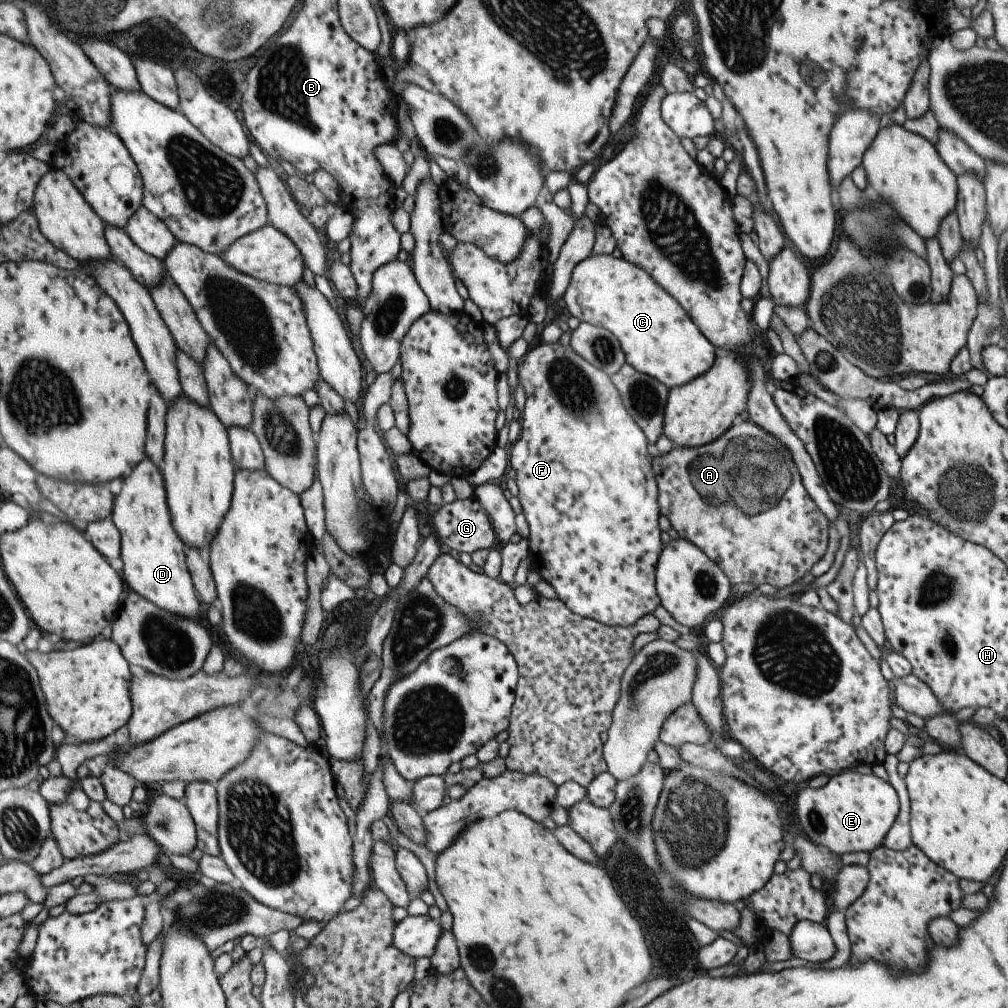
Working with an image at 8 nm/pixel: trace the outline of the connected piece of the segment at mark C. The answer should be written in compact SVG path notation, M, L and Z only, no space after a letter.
M589 255L570 274L562 294L570 316L608 330L620 344L625 363L649 374L667 388L678 387L703 374L715 362L715 350L689 320L677 301L642 268L623 257Z

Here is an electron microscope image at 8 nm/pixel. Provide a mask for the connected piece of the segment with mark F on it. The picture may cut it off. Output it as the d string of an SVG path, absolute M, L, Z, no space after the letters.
M542 340L539 344L535 344L533 349L526 352L517 364L515 372L518 383L521 384L525 394L525 403L521 412L520 431L515 442L510 444L509 466L515 471L514 482L518 490L516 497L520 502L522 514L529 529L526 538L529 566L537 571L541 580L553 587L557 599L575 614L592 618L602 625L616 627L632 625L637 619L651 613L660 604L654 587L654 568L663 545L659 539L660 530L657 525L660 510L657 504L655 477L650 462L651 448L643 431L636 422L633 422L621 404L617 389L613 388L613 384L609 382L610 377L581 358L569 345L562 346L559 341L547 343Z

